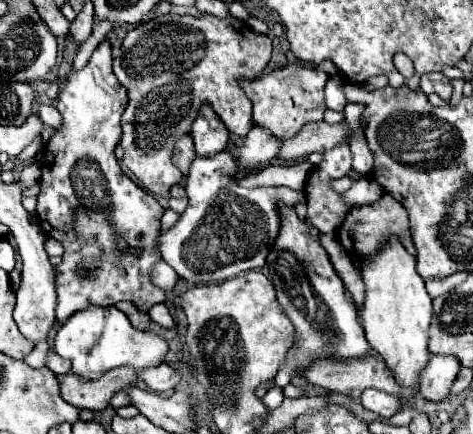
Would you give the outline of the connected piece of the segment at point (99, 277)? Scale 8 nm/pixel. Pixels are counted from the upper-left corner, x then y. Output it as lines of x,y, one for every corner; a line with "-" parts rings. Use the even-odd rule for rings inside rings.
100,42
94,50
90,62
78,70
70,72
66,84
60,88
58,112
64,118
64,124
56,130
50,144
46,146
40,176
40,194
36,216
38,224
46,236
56,238
64,246
62,262
54,266
56,270
56,292
58,308
56,320
64,324
72,314
84,310
86,306
114,306
120,300
134,302
138,310
148,312
154,304
166,302
166,292
152,284
150,270
160,260
154,250
154,240
160,234
160,218
164,208
154,200
152,194
138,188
120,168
114,148
120,142
120,116
126,106
126,88
116,80
112,72
112,52
108,42
-
130,250
142,250
140,256
134,256

